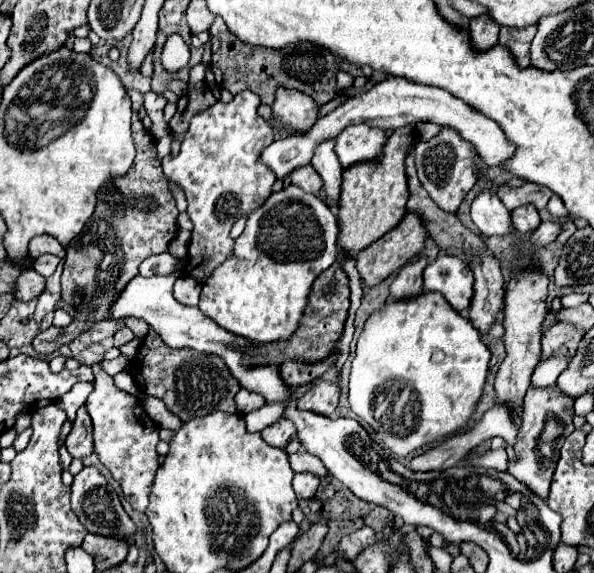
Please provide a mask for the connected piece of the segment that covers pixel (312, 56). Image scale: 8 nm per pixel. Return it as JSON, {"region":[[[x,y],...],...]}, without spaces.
{"region":[[[217,18],[209,30],[213,36],[221,40],[221,46],[217,52],[213,52],[211,58],[211,70],[215,74],[217,86],[227,88],[231,94],[237,94],[241,90],[251,90],[255,92],[263,104],[273,106],[275,100],[275,90],[279,86],[293,88],[299,92],[305,92],[315,100],[315,104],[327,104],[335,96],[343,94],[343,90],[337,88],[335,74],[339,72],[339,62],[341,58],[327,48],[321,48],[317,44],[293,44],[293,48],[261,48],[261,46],[251,46],[237,36],[229,32],[225,22]]]}

